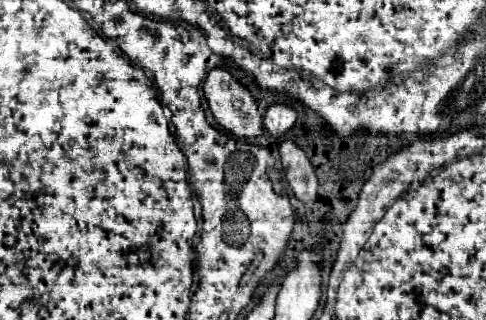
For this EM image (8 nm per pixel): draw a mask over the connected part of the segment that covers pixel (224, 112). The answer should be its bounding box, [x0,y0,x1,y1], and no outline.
[202,67,264,139]

